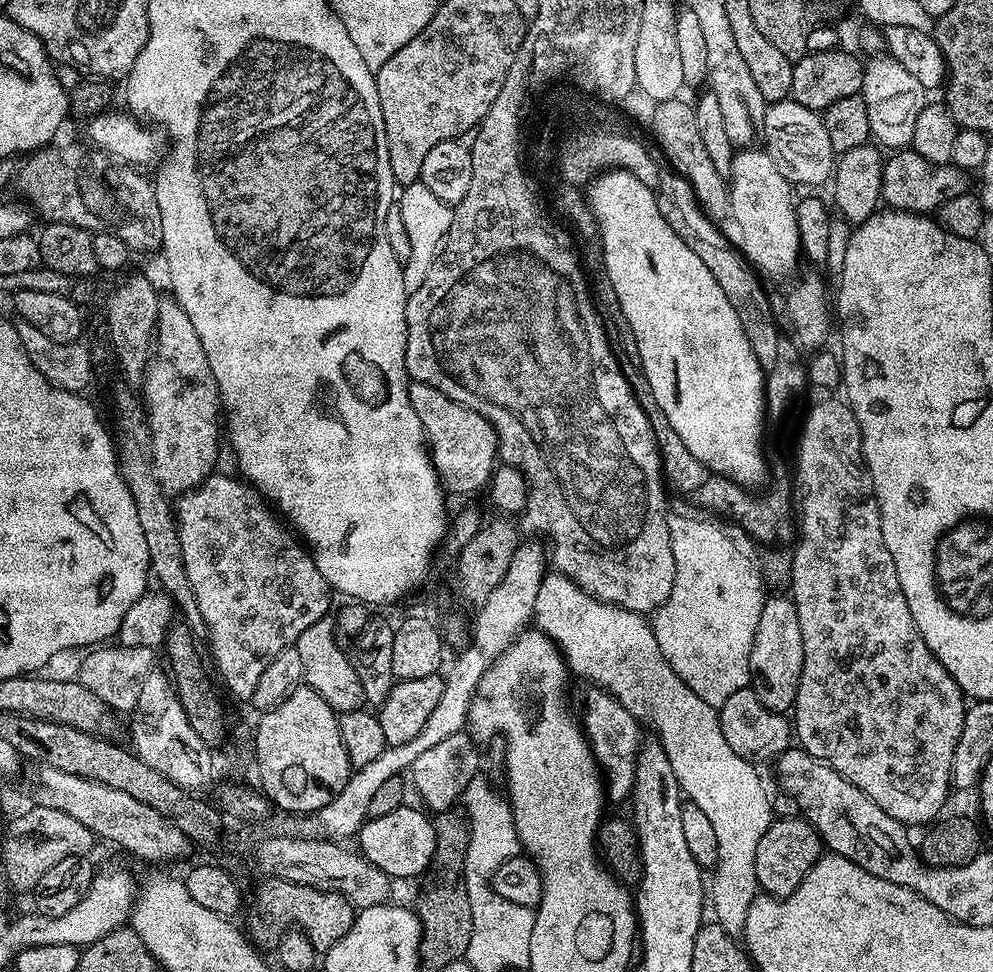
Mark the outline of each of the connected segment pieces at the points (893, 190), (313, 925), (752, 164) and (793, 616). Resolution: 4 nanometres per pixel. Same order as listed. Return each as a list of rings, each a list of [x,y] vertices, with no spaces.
[[[896,150],[885,159],[882,170],[881,201],[889,209],[897,212],[935,213],[942,202],[950,202],[950,198],[958,198],[969,191],[969,173],[963,168],[955,168],[953,164],[935,164],[926,162],[922,154],[911,150]]]
[[[264,878],[256,888],[256,901],[252,904],[252,921],[249,922],[247,931],[252,931],[251,939],[279,941],[282,930],[295,926],[299,931],[308,936],[312,947],[317,953],[328,951],[346,930],[356,921],[357,909],[352,907],[342,894],[337,892],[323,892],[310,886],[302,886],[285,880],[273,880]]]
[[[745,147],[733,155],[727,177],[726,204],[730,209],[730,220],[732,216],[736,232],[740,235],[738,248],[744,260],[761,277],[787,281],[797,275],[796,267],[802,261],[796,217],[797,197],[792,196],[793,184],[778,174],[770,154],[763,147],[756,147]]]
[[[769,595],[762,606],[758,630],[754,630],[754,642],[750,650],[750,684],[755,688],[762,706],[775,712],[791,713],[796,706],[798,682],[803,665],[802,626],[798,626],[798,610],[787,595]]]

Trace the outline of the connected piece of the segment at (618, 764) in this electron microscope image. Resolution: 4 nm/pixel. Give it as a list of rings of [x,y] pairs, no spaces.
[[[595,686],[589,689],[584,696],[584,716],[582,715],[584,734],[592,746],[597,764],[602,769],[607,799],[627,801],[632,795],[636,755],[639,754],[642,743],[641,725],[636,717],[630,714],[630,710],[626,710],[626,706],[622,706],[622,702],[616,700],[611,693]]]

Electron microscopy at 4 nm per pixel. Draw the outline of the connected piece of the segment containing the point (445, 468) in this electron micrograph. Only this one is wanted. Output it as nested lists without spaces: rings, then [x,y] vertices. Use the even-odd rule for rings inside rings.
[[[409,383],[408,397],[418,422],[424,427],[428,454],[440,475],[441,485],[449,493],[476,492],[483,484],[485,487],[498,464],[498,441],[491,422],[482,414],[454,402],[442,394],[442,390],[434,390],[434,386],[429,384]]]

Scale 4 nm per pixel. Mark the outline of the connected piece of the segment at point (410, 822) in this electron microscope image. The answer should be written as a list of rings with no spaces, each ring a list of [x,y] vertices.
[[[402,806],[398,810],[390,810],[390,814],[374,816],[364,821],[358,833],[358,851],[370,863],[378,866],[389,878],[396,876],[404,880],[407,876],[423,877],[428,871],[436,839],[434,838],[434,820],[427,811],[419,812],[416,808]]]

